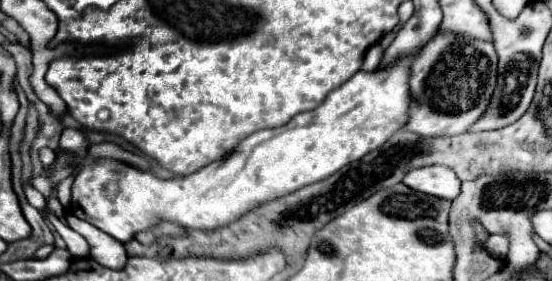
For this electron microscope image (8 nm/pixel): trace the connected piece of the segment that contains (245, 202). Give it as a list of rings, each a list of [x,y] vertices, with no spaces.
[[[409,53],[399,57],[391,65],[377,67],[373,71],[359,71],[347,83],[337,87],[327,95],[327,99],[313,111],[295,115],[287,125],[275,129],[261,129],[249,135],[229,153],[225,159],[215,161],[193,175],[175,177],[175,179],[159,179],[149,171],[135,169],[117,159],[91,159],[87,153],[87,139],[81,129],[63,129],[59,147],[73,155],[73,167],[77,175],[73,179],[71,189],[71,213],[97,229],[105,231],[113,239],[125,243],[135,237],[137,231],[143,231],[157,223],[157,219],[169,219],[179,223],[181,227],[193,229],[215,229],[223,227],[235,219],[239,219],[249,209],[255,209],[267,201],[293,193],[305,185],[327,179],[331,173],[347,167],[349,163],[361,159],[367,153],[379,149],[391,135],[407,125],[407,109],[411,105],[409,91],[409,71],[411,63],[417,59],[417,53]]]

